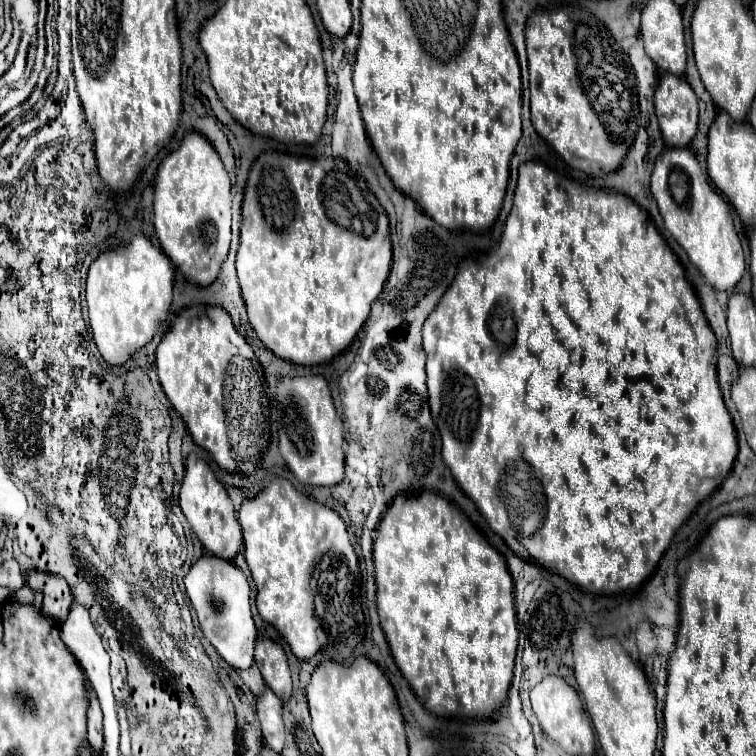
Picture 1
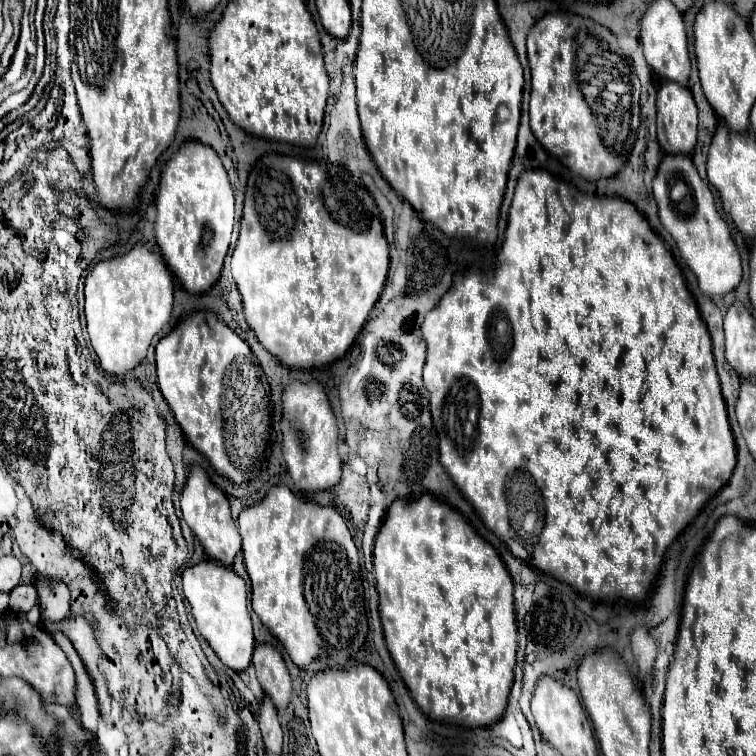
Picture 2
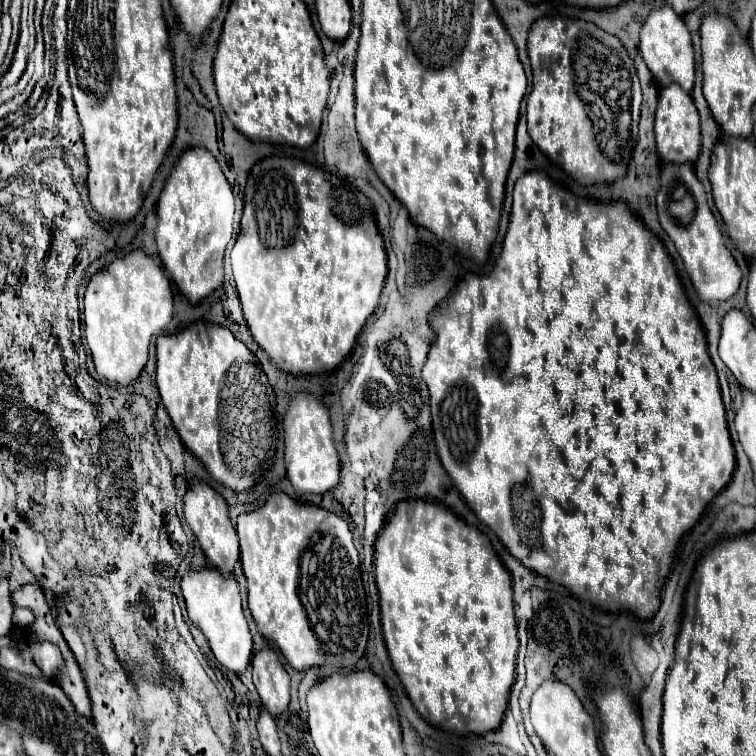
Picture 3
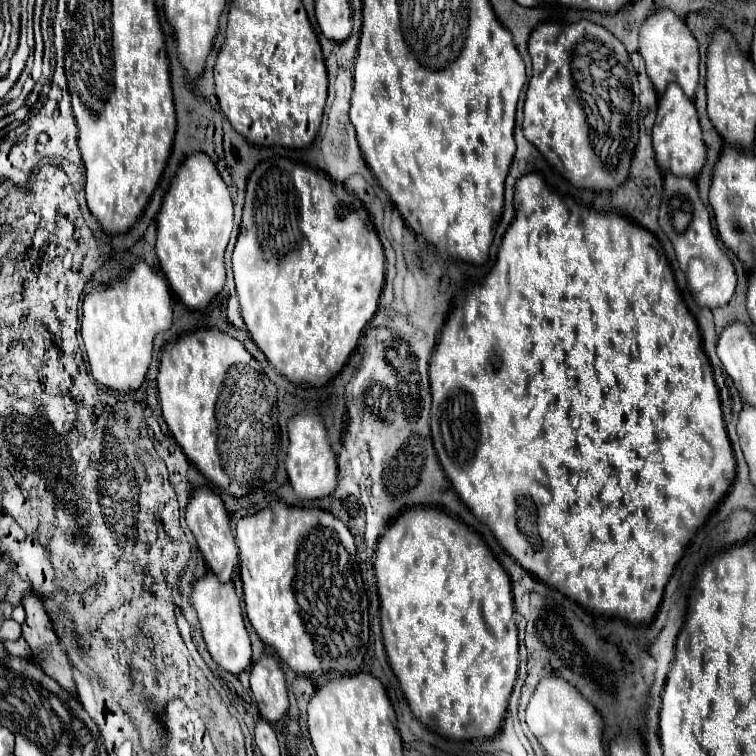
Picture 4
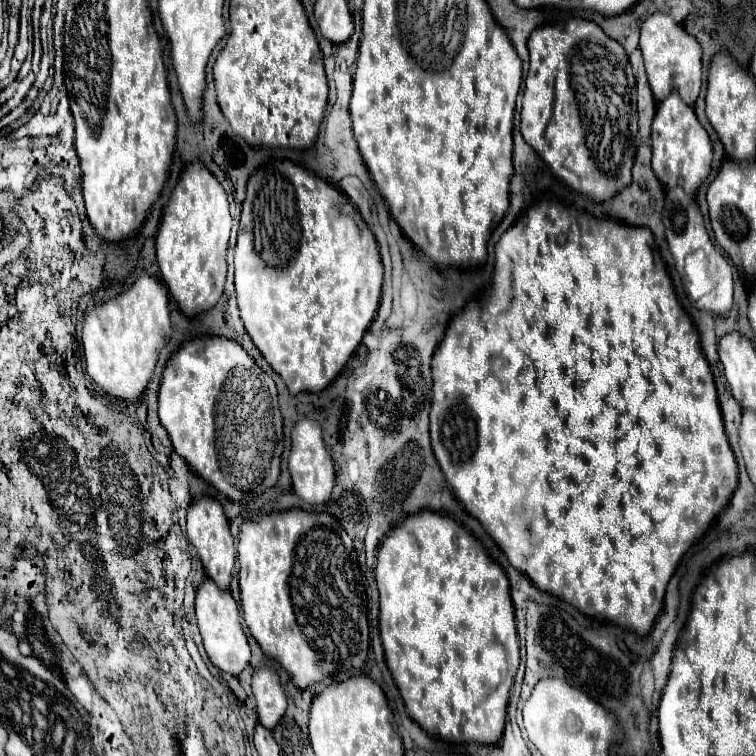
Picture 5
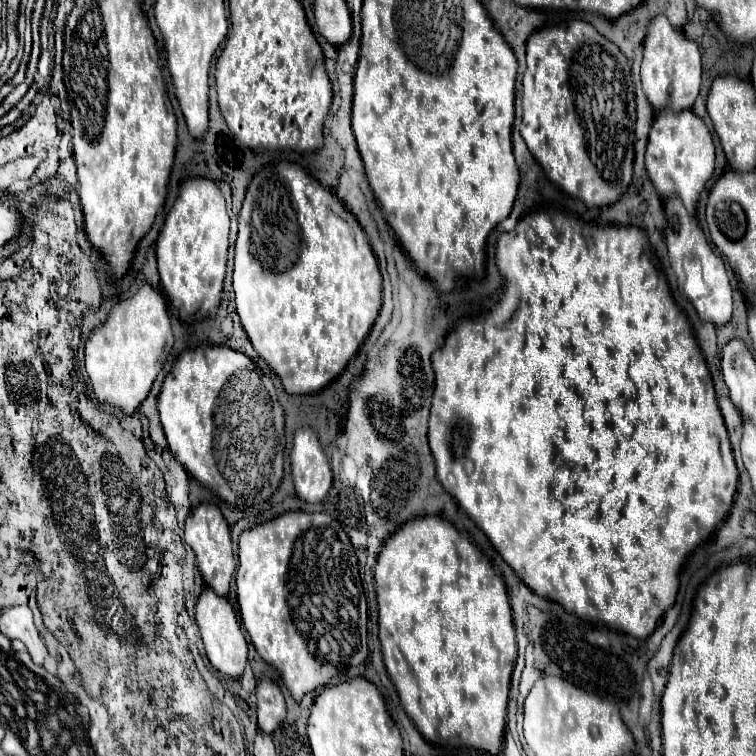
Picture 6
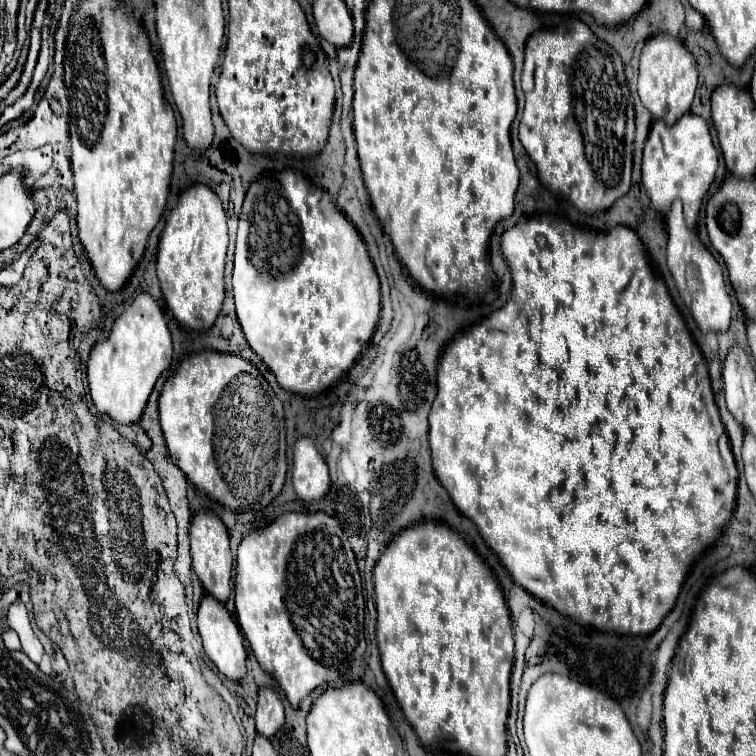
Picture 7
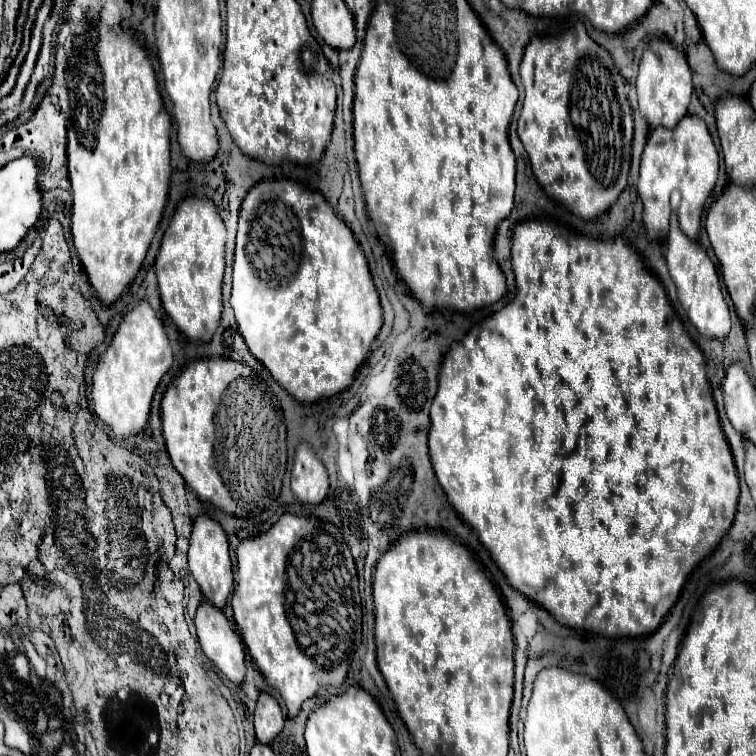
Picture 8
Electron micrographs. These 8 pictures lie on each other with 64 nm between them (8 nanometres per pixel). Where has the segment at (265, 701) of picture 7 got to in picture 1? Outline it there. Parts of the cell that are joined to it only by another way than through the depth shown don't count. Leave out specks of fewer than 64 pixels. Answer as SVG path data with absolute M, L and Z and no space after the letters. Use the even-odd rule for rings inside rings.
M258 638L256 640L256 652L254 662L262 672L262 678L266 686L282 700L288 702L292 694L292 678L286 654L280 644L272 642L270 638Z

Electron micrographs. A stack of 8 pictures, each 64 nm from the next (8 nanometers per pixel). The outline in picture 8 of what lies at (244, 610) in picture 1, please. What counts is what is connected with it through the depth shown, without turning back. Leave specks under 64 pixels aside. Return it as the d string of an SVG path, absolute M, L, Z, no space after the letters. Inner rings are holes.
M202 602L194 616L196 634L206 658L234 684L242 684L246 672L246 652L240 636L222 614L210 602Z

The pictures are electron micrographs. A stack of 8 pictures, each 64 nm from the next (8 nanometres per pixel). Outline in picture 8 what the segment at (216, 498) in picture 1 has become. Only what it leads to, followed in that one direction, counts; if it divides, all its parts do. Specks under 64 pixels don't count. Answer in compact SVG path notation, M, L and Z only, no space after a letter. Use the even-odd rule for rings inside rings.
M198 516L192 528L192 538L190 538L190 548L188 548L188 570L198 582L204 598L214 604L216 608L224 608L232 584L234 584L234 572L232 572L232 562L228 556L228 538L226 532L218 522L214 522L208 516Z

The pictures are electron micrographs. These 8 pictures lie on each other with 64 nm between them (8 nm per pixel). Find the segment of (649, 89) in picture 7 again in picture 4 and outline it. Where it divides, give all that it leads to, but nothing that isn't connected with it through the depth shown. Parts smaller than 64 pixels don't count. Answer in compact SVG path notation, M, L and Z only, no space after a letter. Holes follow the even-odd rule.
M660 10L646 18L646 22L640 28L640 50L638 50L646 62L646 72L656 88L658 94L666 92L666 86L670 82L676 82L686 98L694 100L696 88L698 88L698 64L700 64L700 52L698 42L686 28L684 20L680 20L672 10Z

